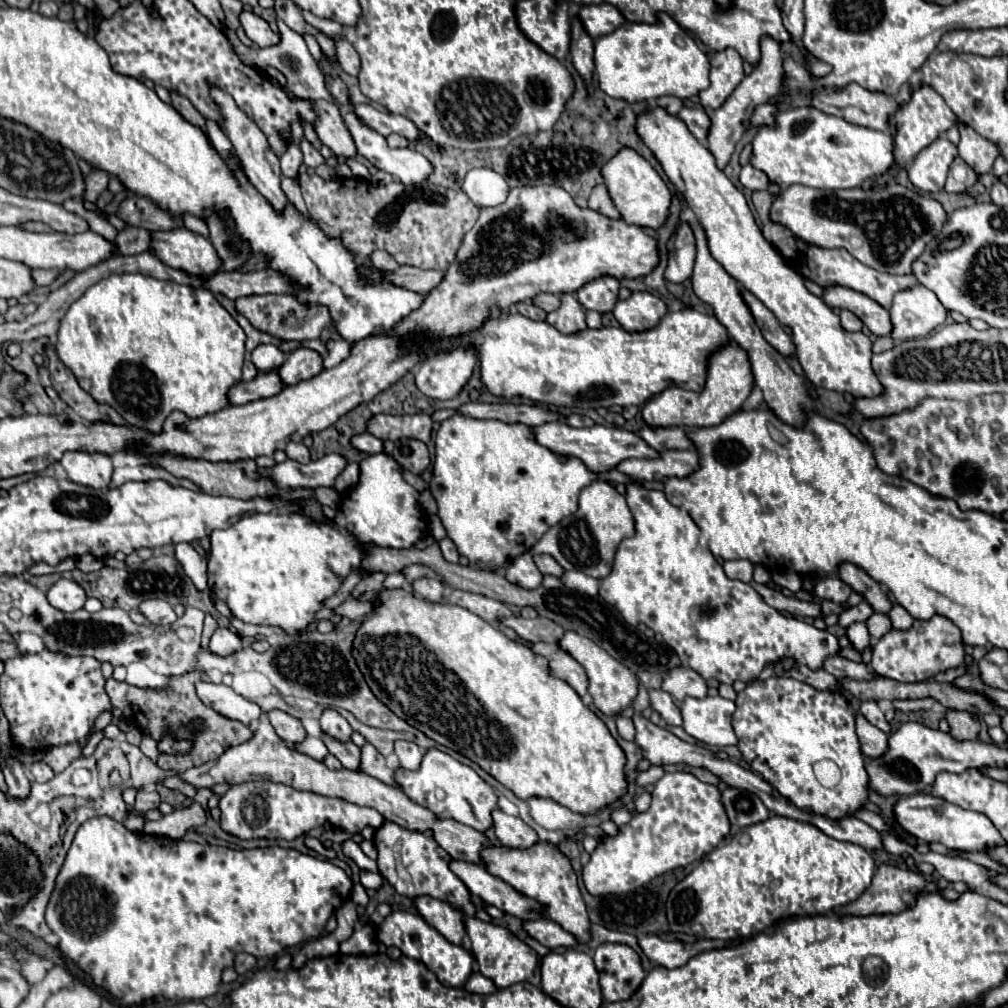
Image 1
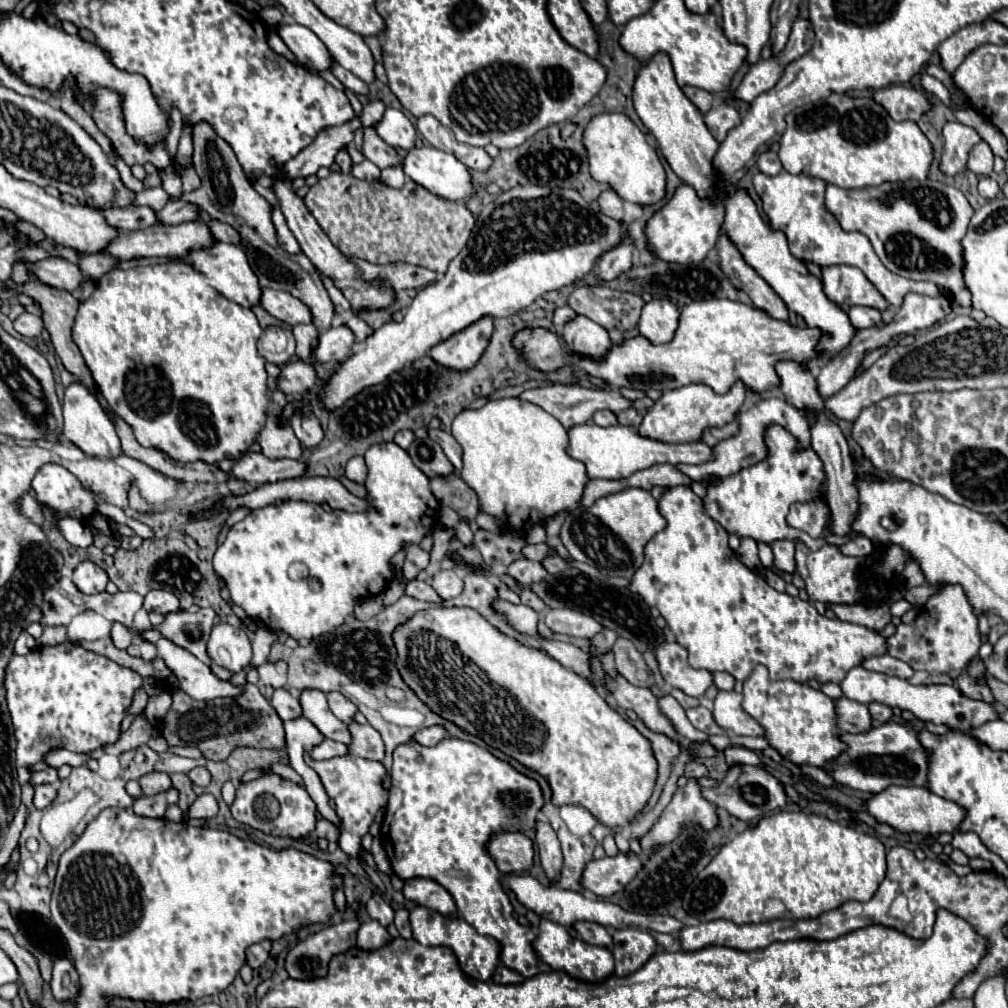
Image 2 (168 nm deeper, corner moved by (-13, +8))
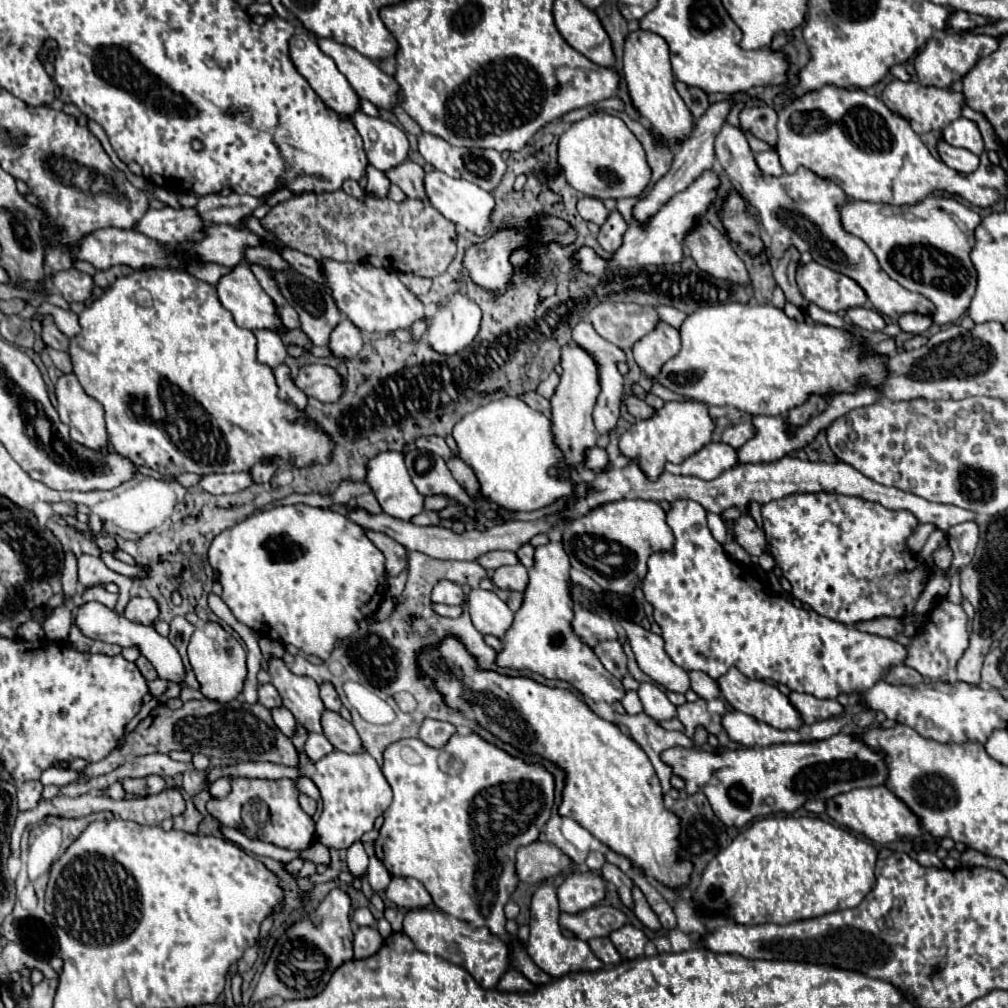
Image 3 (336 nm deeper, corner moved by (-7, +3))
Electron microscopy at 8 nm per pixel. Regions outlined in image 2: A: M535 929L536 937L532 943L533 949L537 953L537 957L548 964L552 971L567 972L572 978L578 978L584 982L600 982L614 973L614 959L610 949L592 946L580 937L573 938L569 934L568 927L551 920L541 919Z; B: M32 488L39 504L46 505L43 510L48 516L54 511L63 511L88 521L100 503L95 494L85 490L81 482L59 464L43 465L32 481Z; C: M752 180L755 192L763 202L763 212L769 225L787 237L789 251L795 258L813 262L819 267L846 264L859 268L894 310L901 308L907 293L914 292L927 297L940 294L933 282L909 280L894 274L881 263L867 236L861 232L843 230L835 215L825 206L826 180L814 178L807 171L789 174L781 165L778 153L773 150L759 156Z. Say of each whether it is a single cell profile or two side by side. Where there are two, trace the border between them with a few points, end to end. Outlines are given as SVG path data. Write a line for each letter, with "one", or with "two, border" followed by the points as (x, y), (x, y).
A: one
B: one
C: two, border (784, 169), (774, 175), (768, 175), (760, 170), (755, 170)

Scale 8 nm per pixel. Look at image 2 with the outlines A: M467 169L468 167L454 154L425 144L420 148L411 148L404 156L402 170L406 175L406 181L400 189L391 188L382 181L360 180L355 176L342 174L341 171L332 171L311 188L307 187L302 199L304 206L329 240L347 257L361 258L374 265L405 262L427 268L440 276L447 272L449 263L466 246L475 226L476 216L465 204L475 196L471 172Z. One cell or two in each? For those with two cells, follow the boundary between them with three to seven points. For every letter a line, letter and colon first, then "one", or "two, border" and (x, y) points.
A: two, border (406, 177), (408, 176), (436, 196), (464, 203)

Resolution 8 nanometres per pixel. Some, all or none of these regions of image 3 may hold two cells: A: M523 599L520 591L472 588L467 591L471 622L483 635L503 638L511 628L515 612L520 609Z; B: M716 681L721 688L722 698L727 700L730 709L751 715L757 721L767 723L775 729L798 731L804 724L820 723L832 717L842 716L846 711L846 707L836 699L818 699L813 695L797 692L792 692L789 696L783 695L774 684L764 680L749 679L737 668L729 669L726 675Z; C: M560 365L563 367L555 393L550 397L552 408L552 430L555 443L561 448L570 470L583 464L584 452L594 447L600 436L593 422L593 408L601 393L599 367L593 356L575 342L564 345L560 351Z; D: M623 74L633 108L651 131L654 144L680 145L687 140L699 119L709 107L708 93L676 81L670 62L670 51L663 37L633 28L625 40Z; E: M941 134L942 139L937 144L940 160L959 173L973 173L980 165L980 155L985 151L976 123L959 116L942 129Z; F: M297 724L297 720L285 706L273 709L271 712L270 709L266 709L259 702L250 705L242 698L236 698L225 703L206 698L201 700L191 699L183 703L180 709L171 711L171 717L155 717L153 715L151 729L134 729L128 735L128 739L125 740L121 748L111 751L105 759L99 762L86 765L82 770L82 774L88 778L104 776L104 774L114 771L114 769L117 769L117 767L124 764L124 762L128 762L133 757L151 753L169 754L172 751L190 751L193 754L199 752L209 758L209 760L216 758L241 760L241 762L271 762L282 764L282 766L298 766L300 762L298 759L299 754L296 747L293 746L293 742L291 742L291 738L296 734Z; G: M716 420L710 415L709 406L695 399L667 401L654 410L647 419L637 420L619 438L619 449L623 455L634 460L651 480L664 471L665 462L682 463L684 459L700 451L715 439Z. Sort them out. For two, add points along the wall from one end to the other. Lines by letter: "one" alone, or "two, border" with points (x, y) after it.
A: two, border (494, 591), (504, 602), (514, 612)
B: two, border (788, 696), (788, 701), (800, 714), (804, 723)
C: one
D: two, border (676, 81), (674, 83), (676, 92), (695, 119)
E: two, border (941, 140), (951, 145), (971, 150), (979, 156)
F: two, border (272, 712), (271, 718), (274, 724), (290, 738)
G: one

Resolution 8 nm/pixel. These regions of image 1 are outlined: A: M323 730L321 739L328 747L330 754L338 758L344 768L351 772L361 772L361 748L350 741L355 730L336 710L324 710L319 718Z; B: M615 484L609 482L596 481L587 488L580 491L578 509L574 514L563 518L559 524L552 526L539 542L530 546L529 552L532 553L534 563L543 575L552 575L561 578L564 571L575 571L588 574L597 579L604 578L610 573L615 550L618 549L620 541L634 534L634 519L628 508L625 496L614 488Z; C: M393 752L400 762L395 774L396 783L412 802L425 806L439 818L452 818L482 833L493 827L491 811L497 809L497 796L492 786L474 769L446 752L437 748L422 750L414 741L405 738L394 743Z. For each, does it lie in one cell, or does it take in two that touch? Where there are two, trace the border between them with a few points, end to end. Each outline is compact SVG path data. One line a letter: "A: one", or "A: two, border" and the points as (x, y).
A: two, border (323, 733), (337, 741), (349, 741)
B: two, border (533, 555), (547, 553), (564, 570)
C: two, border (424, 750), (419, 766), (415, 770), (400, 767)

